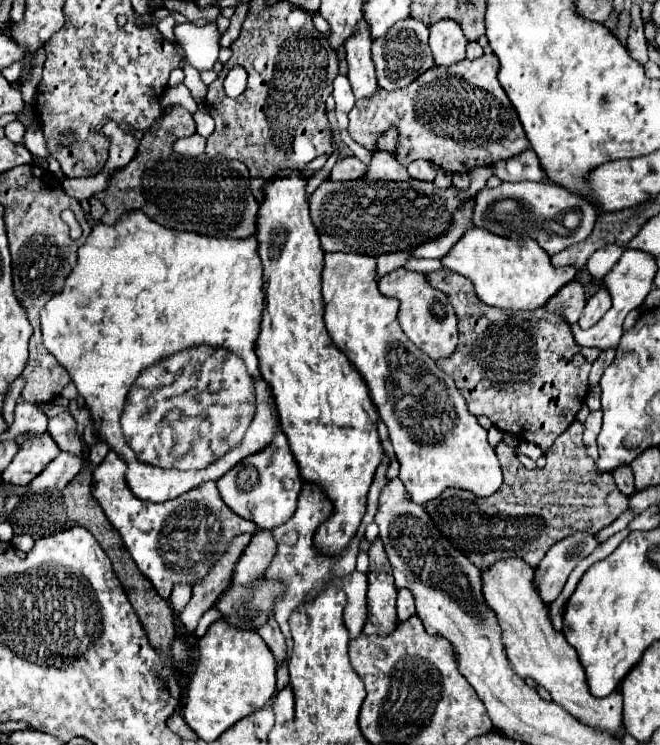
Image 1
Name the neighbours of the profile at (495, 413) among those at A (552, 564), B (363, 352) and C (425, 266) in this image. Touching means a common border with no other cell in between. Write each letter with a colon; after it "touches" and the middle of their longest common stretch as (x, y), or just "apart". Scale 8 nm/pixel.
A: apart
B: touches (457, 388)
C: touches (434, 270)

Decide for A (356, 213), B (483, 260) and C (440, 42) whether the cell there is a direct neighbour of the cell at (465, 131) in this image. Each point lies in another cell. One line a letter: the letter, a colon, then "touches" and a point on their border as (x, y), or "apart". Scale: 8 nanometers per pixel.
A: touches (399, 161)
B: apart
C: touches (450, 65)

